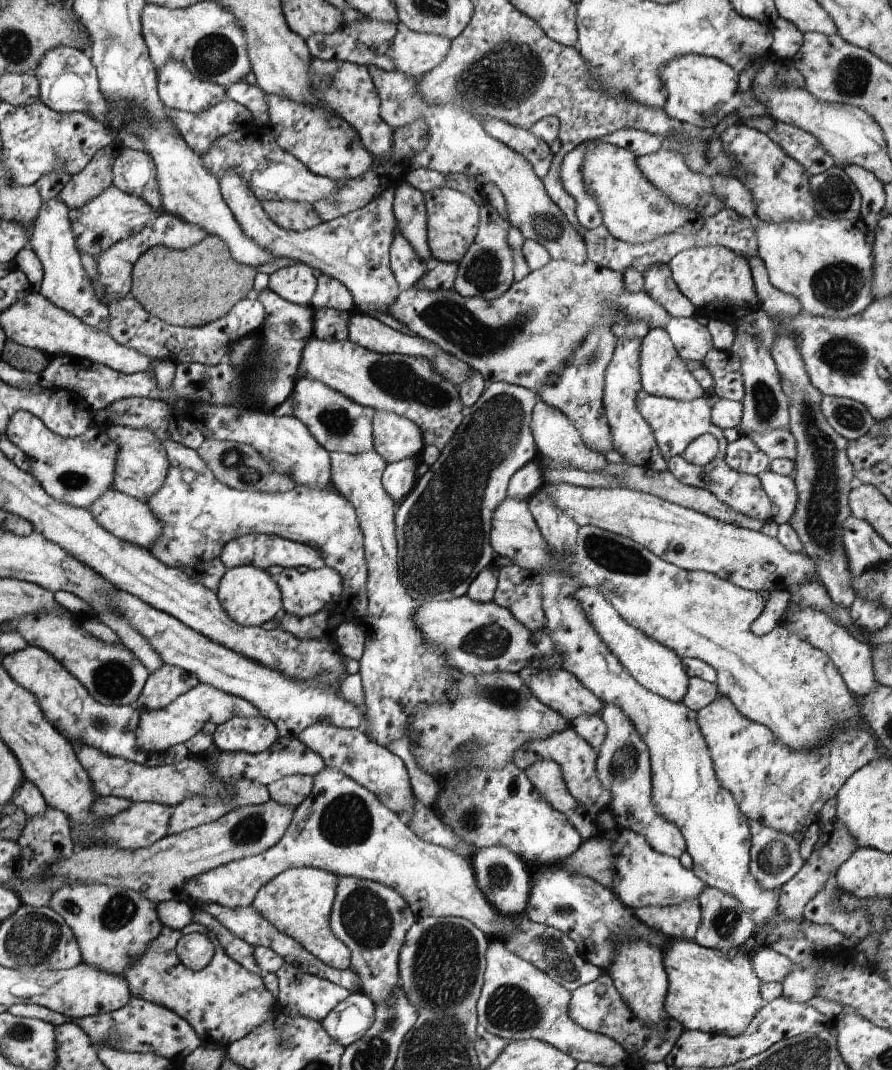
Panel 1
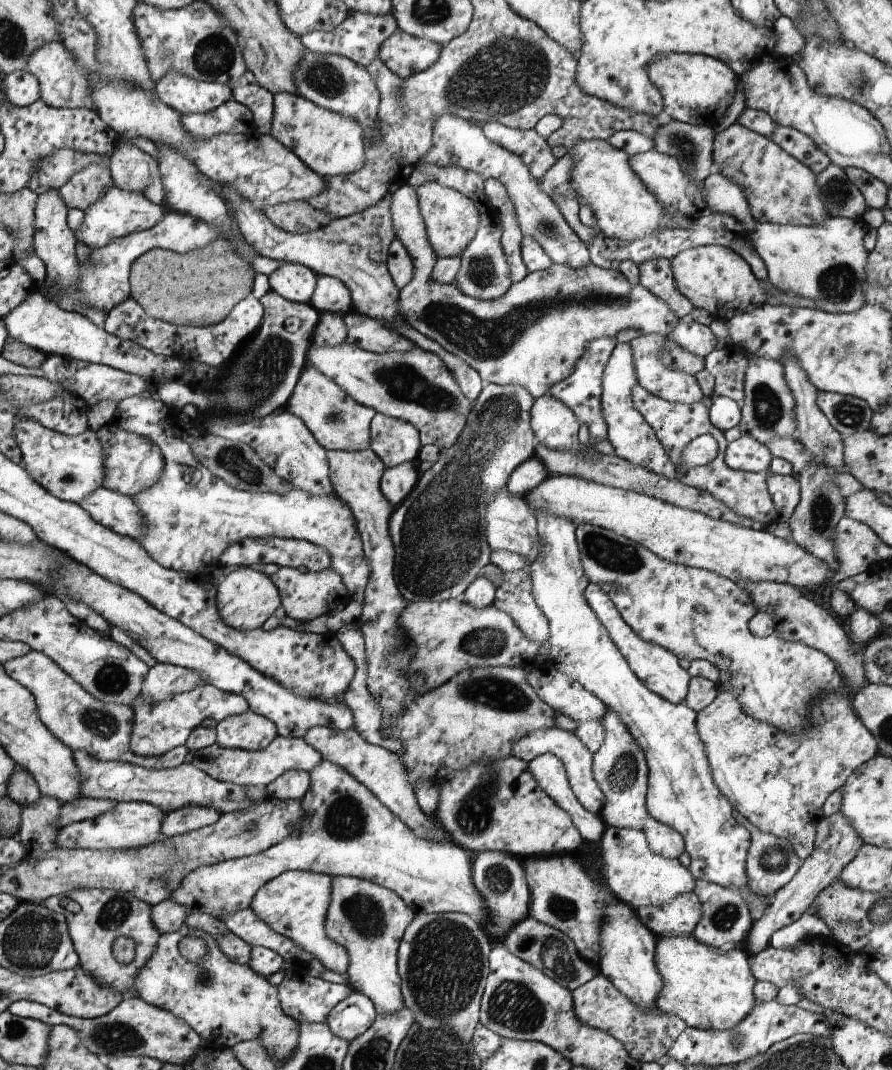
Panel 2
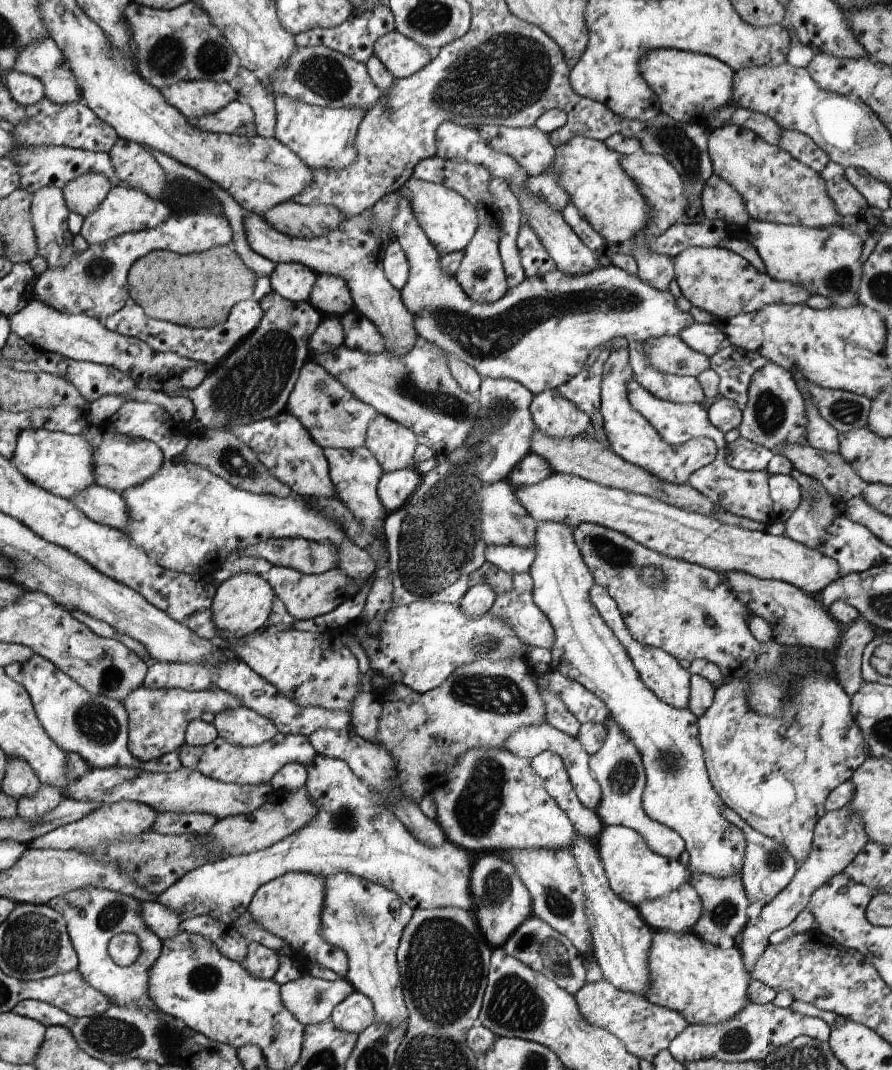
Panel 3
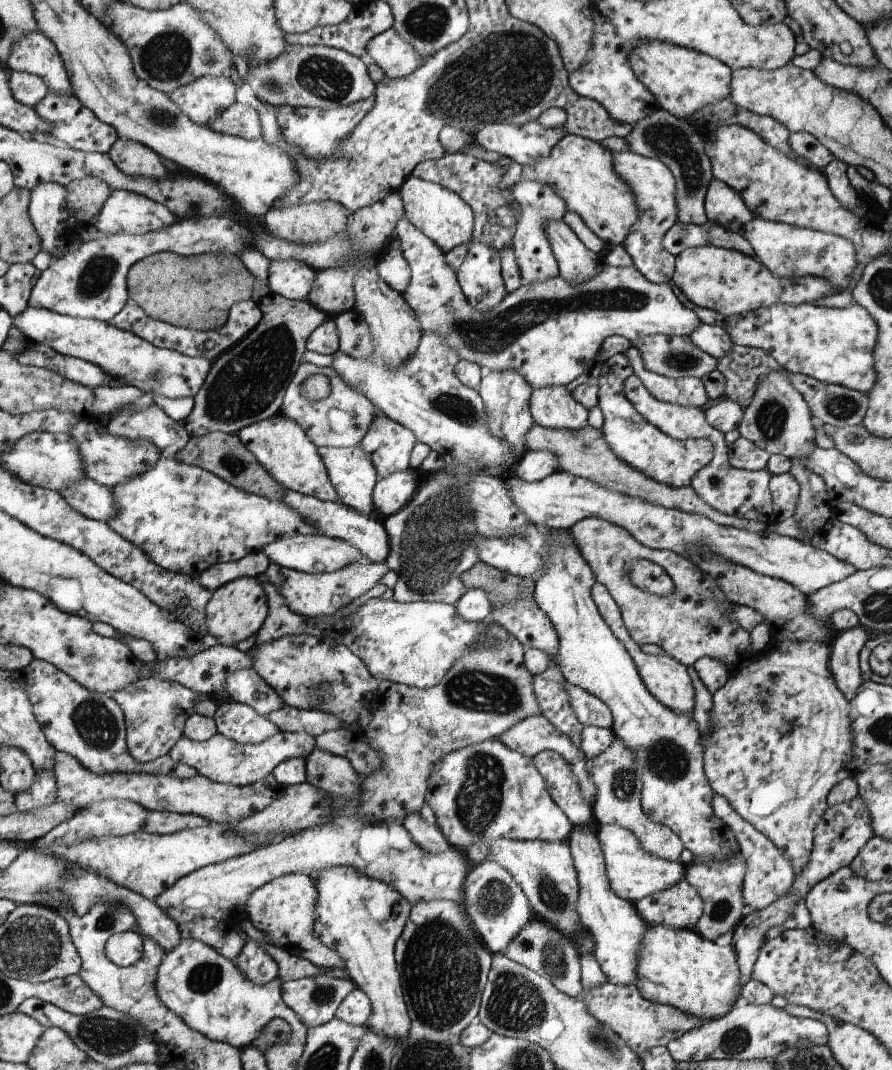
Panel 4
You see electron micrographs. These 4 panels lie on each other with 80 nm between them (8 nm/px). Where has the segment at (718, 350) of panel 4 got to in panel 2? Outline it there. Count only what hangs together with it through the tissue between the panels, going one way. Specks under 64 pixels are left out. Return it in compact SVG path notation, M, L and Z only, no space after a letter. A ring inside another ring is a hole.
M679 319L667 338L676 342L681 349L702 359L719 345L718 338L708 326L690 319Z

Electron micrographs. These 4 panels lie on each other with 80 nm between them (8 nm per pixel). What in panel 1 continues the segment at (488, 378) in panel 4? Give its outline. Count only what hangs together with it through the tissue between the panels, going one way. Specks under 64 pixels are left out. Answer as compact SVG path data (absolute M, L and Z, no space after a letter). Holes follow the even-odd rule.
M503 381L487 383L475 404L467 408L463 420L433 464L416 479L410 491L396 504L394 514L397 541L397 576L405 592L416 602L446 601L466 594L469 583L483 569L493 565L494 550L488 543L490 516L506 497L511 475L524 464L536 460L537 448L529 428L530 412L537 394Z

